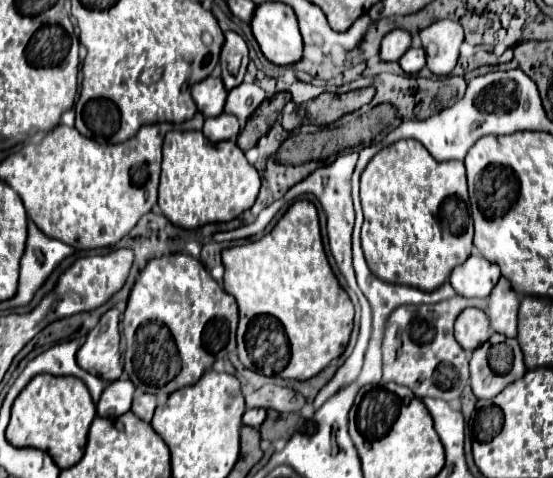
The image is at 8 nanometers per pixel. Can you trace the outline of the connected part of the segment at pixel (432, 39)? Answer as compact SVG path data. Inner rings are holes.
M442 19L422 29L420 41L426 51L426 67L434 75L448 75L458 61L458 49L464 41L464 29L452 19Z

